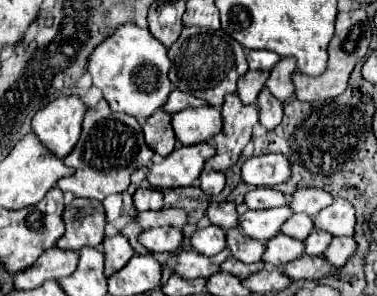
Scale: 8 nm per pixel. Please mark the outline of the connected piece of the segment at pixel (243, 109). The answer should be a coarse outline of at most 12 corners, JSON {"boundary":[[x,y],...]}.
{"boundary":[[237,94],[221,106],[223,130],[213,136],[213,170],[225,172],[249,144],[259,108]]}

